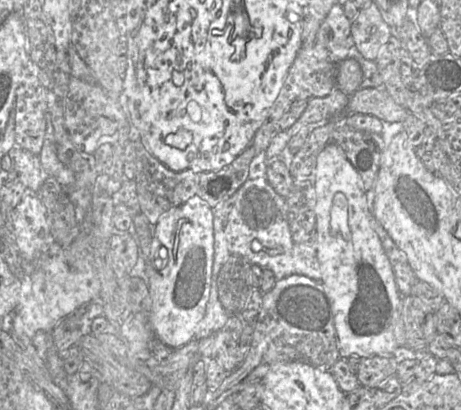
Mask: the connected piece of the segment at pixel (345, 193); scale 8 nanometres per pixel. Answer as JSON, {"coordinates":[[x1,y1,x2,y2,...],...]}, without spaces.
{"coordinates":[[329,143,316,158,314,189,321,284,331,303,340,356,359,360,375,355,395,356,396,349,405,341,403,296,373,228,374,190,366,193,360,175,343,150,333,143]]}

